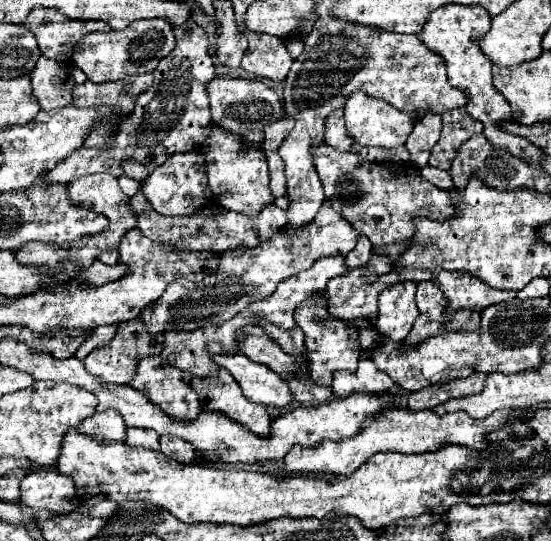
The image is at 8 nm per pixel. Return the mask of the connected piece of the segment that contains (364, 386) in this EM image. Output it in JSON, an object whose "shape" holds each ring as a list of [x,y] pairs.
{"shape":[[[365,355],[359,359],[357,373],[339,371],[333,379],[333,397],[345,397],[347,393],[375,393],[385,395],[395,387],[395,381],[375,367]]]}

